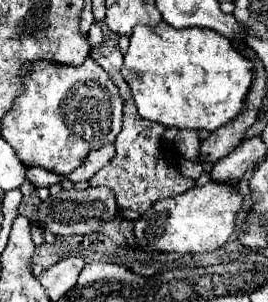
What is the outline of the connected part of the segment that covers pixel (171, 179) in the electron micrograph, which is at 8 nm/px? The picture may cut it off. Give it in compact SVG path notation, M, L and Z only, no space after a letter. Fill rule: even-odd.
M111 34L97 48L93 48L91 58L95 58L101 64L101 68L109 74L109 78L115 82L115 86L121 92L121 98L123 98L123 128L121 128L121 132L115 140L117 154L113 156L113 160L105 168L101 168L99 172L95 172L91 176L89 184L91 186L111 188L117 196L119 208L129 208L129 210L135 210L139 214L147 212L155 202L159 202L163 198L171 198L171 196L177 196L177 194L183 194L183 192L191 190L195 186L195 180L183 176L181 172L177 172L179 154L171 144L167 144L163 140L163 134L165 134L167 126L159 126L157 122L145 120L135 110L131 90L129 90L127 82L121 76L123 54L117 46L115 34Z

